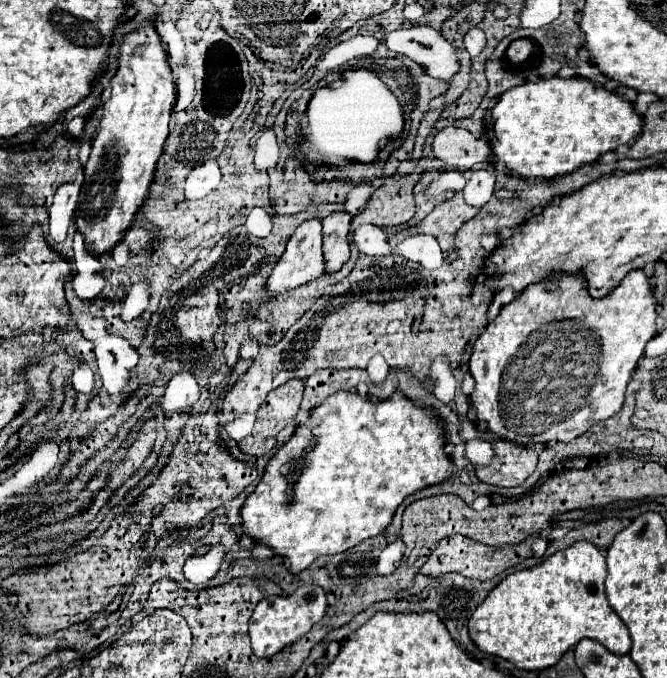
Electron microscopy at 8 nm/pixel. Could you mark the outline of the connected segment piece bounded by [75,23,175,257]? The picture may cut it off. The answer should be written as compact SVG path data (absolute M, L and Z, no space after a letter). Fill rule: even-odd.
M151 23L129 33L121 43L119 69L111 79L111 99L103 105L103 119L93 139L75 209L75 225L95 257L113 251L149 193L175 107L175 83L167 59L161 37Z

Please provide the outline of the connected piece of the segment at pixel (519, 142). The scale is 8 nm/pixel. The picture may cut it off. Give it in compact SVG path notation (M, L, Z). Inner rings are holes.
M549 77L539 79L537 83L525 83L515 89L509 89L499 97L497 105L491 109L491 121L493 121L491 149L497 163L501 163L507 173L523 179L529 177L553 179L559 175L569 175L583 165L595 163L603 153L615 151L619 145L635 141L643 131L643 119L635 113L633 105L627 99L583 77L573 79Z

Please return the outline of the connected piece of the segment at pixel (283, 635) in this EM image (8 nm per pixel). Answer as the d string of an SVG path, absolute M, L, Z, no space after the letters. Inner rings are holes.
M303 585L297 589L297 593L289 597L269 597L259 601L249 621L249 637L251 637L253 653L257 657L271 657L279 653L283 647L303 637L317 621L321 621L325 609L327 609L325 591L317 585Z

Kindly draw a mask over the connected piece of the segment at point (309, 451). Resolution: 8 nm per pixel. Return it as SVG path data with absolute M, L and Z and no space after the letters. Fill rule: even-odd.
M339 391L317 405L309 419L271 457L263 479L241 509L241 533L271 547L275 555L283 557L289 573L301 573L321 555L343 553L379 535L405 497L453 475L455 465L443 447L445 433L433 409L421 409L401 393L393 393L387 401L371 403L355 391Z

